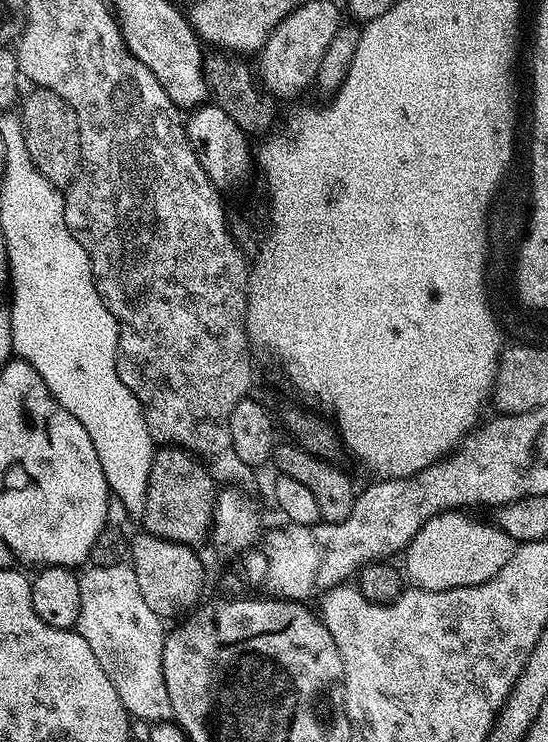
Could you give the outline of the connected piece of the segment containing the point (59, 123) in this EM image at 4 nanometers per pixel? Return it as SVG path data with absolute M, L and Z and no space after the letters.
M33 87L32 93L24 100L24 109L18 115L26 138L26 150L34 158L34 166L42 170L46 178L57 188L64 190L80 171L80 131L74 110L58 94L45 88Z

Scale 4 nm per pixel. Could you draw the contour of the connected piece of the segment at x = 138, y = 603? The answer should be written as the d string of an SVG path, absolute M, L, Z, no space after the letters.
M125 562L114 566L85 567L79 573L78 590L81 593L81 605L74 630L89 643L94 658L98 659L98 664L114 683L114 688L124 708L131 717L146 720L148 724L171 721L170 696L166 692L165 679L162 675L162 649L166 638L165 623L145 603L132 566Z

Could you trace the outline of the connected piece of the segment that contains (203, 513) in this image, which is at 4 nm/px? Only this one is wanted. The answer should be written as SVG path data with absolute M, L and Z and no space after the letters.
M157 447L152 453L143 531L158 539L199 546L210 536L217 491L217 481L212 479L207 468L191 452L187 452L185 448Z

